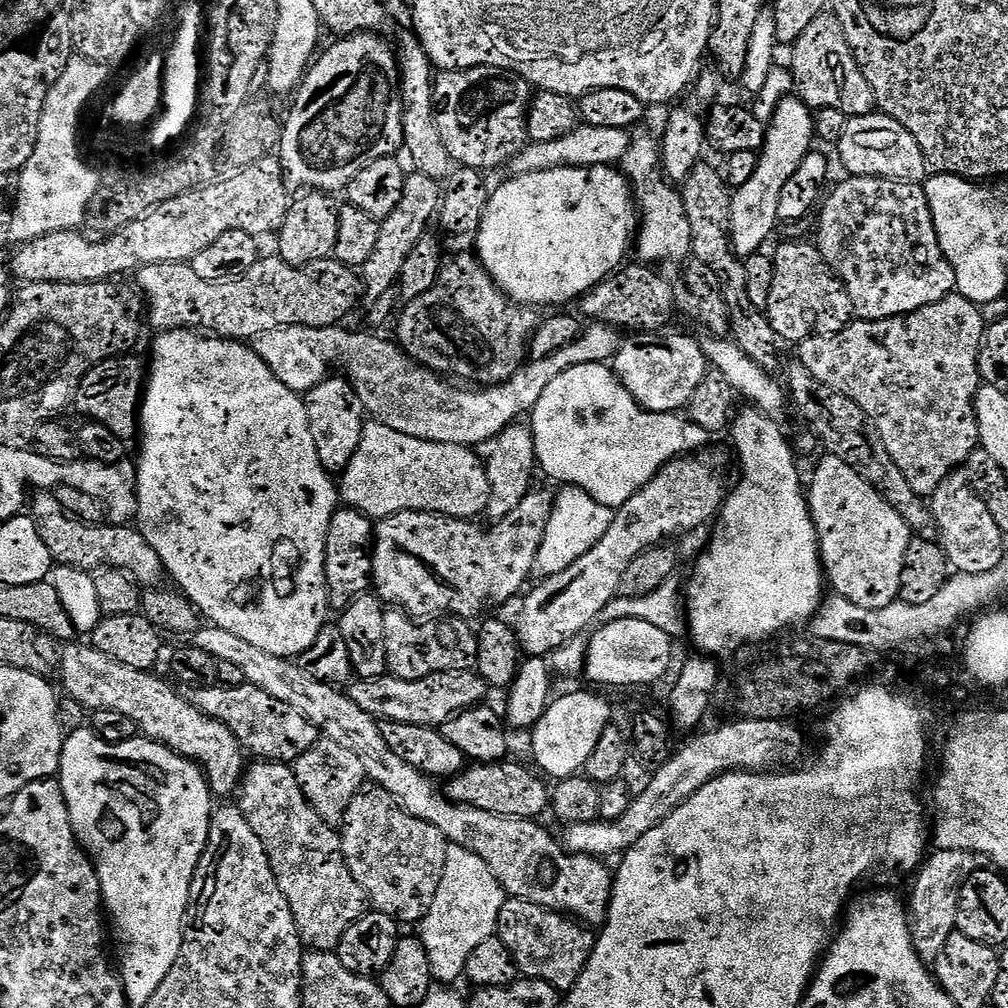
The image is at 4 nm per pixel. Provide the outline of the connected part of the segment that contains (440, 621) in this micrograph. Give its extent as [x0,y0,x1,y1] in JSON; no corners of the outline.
[385,611,478,680]

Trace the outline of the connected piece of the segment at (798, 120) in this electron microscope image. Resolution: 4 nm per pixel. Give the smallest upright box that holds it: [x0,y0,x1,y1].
[731,96,815,258]

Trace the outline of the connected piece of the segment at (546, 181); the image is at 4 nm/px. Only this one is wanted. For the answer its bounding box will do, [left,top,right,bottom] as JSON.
[475,166,638,310]

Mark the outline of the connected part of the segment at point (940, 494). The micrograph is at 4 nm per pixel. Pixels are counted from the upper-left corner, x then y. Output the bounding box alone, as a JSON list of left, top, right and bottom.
[930,470,1006,574]

